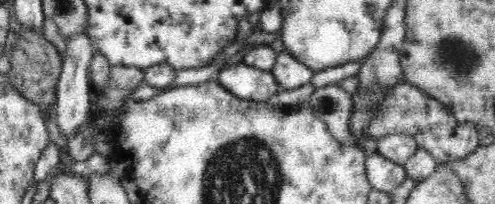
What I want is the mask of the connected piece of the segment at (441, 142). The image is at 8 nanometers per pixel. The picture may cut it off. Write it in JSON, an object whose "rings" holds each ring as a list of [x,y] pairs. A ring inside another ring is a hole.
{"rings":[[[399,81],[396,87],[378,104],[378,109],[372,113],[371,123],[365,127],[369,137],[379,138],[385,135],[408,135],[416,139],[418,147],[425,148],[441,167],[446,162],[465,160],[478,147],[479,131],[474,123],[455,121],[437,100],[416,89],[407,81]]]}

